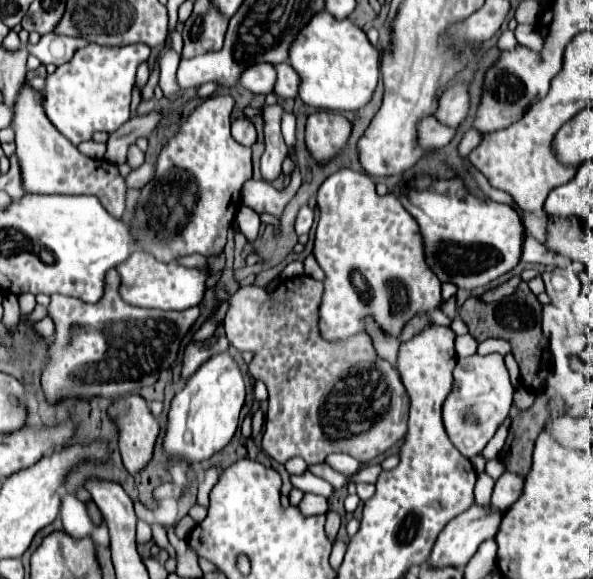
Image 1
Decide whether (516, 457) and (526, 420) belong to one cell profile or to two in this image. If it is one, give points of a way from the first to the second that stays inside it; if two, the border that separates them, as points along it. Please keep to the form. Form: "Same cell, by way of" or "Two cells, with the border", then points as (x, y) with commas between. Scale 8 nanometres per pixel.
Same cell, by way of (518, 439)

